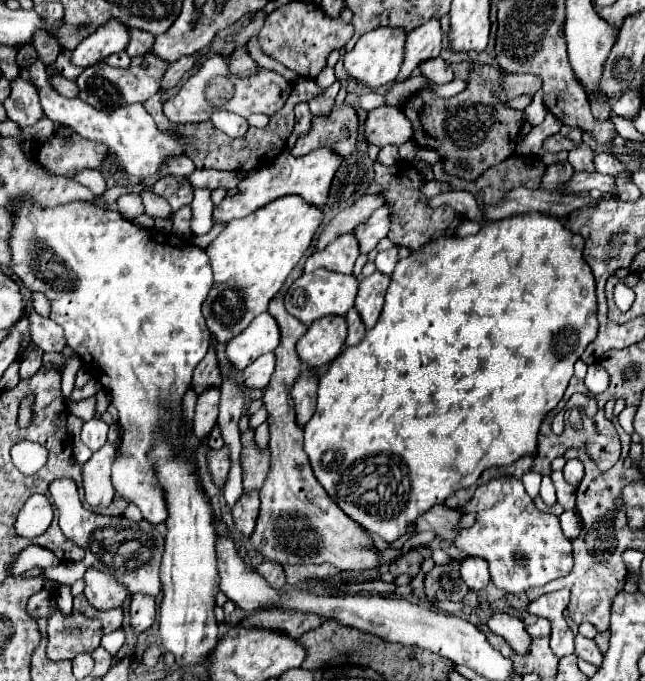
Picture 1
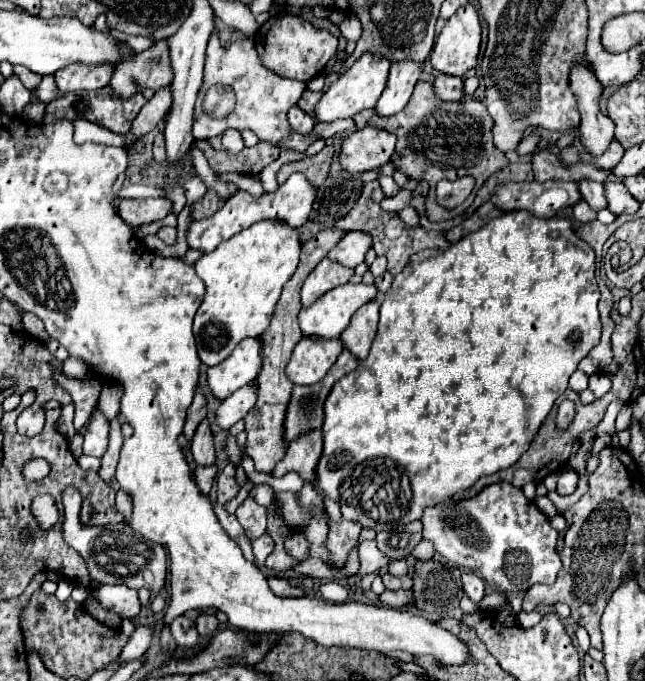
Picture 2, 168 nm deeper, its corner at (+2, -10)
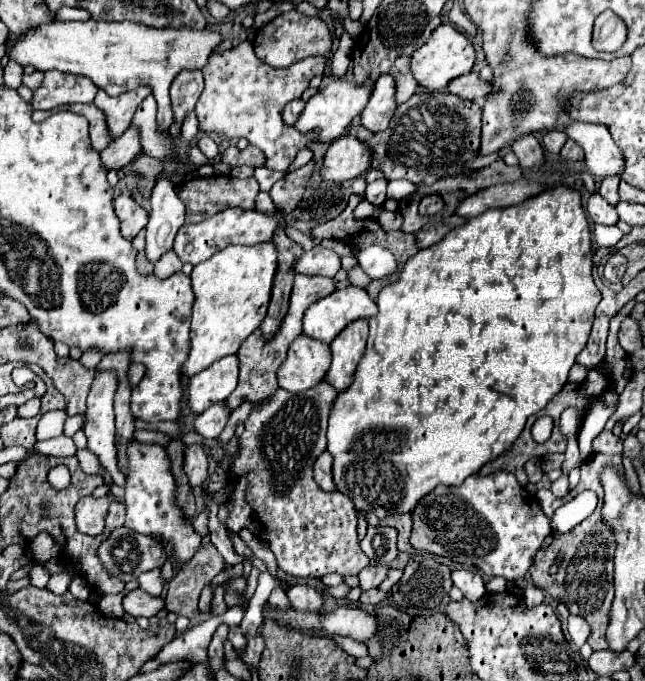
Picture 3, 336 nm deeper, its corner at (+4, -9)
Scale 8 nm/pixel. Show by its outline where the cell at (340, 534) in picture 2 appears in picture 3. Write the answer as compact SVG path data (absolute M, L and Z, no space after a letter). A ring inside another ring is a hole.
M325 378L315 388L309 388L301 394L291 394L279 388L269 398L269 402L253 410L251 416L245 420L239 458L233 462L227 478L227 482L233 486L233 492L227 500L227 528L231 532L249 528L257 538L267 540L279 568L295 578L323 578L327 574L355 576L369 564L369 558L363 554L357 542L357 510L353 502L349 502L345 494L321 490L311 476L315 458L327 448L327 418L335 396L337 390L333 390L333 386L325 382Z

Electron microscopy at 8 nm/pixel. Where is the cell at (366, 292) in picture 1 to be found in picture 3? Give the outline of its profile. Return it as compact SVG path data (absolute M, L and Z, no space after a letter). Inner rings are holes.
M365 318L351 322L341 334L331 342L333 362L327 372L327 380L335 386L337 392L345 390L351 384L355 366L365 354L365 342L369 334L369 324Z

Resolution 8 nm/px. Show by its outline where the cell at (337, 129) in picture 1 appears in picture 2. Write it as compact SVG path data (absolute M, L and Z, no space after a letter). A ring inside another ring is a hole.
M327 145L321 153L313 155L313 157L307 157L303 161L297 161L297 163L289 163L289 165L283 165L277 173L277 183L283 185L291 173L303 173L307 177L307 181L317 189L323 179L327 177L329 173L329 165L331 165L331 157L333 157L333 147Z

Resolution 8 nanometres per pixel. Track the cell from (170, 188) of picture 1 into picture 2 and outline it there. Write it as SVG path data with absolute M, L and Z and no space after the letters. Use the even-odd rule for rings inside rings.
M123 199L117 207L121 219L129 227L141 227L153 223L171 213L171 205L165 199Z

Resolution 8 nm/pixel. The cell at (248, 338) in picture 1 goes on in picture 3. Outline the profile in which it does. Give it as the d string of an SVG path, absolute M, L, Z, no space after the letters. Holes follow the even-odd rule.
M237 354L225 356L209 366L205 372L195 374L189 382L189 406L195 414L201 414L211 404L227 400L237 386L239 362Z

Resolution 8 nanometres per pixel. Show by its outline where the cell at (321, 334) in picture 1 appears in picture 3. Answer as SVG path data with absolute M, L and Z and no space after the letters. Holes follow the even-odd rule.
M301 334L289 346L287 358L277 370L279 386L293 394L317 386L329 370L329 354L329 344Z

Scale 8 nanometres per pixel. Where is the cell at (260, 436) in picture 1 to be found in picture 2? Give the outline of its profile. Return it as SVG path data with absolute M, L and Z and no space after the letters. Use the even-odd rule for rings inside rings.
M251 497L245 499L245 503L235 511L235 515L237 515L239 523L243 525L249 539L257 539L257 537L261 537L265 533L267 509L255 505Z

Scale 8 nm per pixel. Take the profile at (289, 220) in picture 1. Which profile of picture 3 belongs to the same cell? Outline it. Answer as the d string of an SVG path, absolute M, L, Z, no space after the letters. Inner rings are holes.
M259 242L257 246L227 246L193 268L191 284L195 304L191 320L191 352L183 364L183 374L193 376L209 368L215 360L239 350L243 340L261 326L267 314L275 274L277 248L273 242Z

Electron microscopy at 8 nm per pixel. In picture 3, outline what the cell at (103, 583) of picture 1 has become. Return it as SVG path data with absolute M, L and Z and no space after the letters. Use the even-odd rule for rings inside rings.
M141 588L133 590L133 592L127 592L123 596L123 610L127 614L131 614L133 618L139 618L139 616L145 616L145 618L151 618L153 614L159 612L159 608L163 608L165 602L163 598L155 598L147 592L143 592Z

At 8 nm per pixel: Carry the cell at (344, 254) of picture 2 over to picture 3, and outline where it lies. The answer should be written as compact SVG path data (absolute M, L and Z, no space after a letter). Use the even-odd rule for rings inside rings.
M315 246L297 260L295 270L301 274L321 274L333 278L341 270L341 256L331 248Z

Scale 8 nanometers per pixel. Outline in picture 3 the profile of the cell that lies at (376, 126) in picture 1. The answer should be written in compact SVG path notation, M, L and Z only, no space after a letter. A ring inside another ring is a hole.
M343 134L329 146L323 160L321 176L325 180L345 182L357 178L369 168L371 168L369 146L365 146L365 142L351 134Z

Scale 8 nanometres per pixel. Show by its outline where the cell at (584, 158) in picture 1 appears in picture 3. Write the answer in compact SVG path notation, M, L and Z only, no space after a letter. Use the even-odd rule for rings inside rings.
M593 192L587 200L587 216L591 218L591 222L595 224L615 224L619 220L617 210L613 206L609 206L609 202L605 202L605 198L601 198L601 194Z

